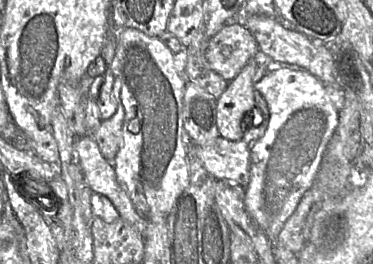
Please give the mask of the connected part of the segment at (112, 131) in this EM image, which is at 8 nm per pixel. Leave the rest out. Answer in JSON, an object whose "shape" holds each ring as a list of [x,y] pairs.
{"shape":[[[114,76],[112,91],[117,107],[115,113],[108,119],[102,120],[93,134],[103,157],[112,162],[122,145],[122,128],[125,110],[121,98],[121,79]]]}

